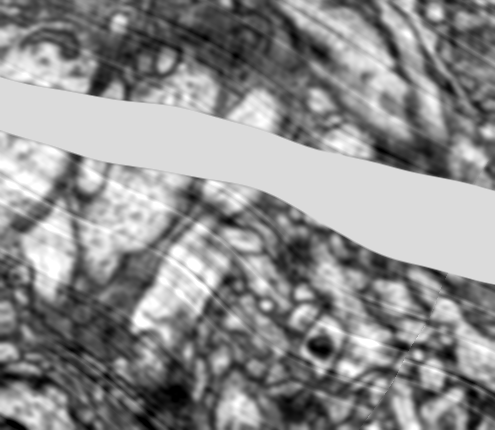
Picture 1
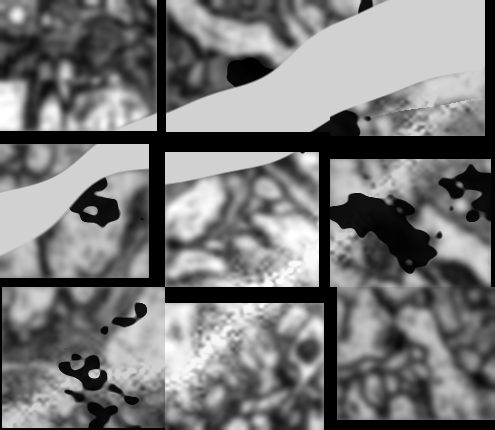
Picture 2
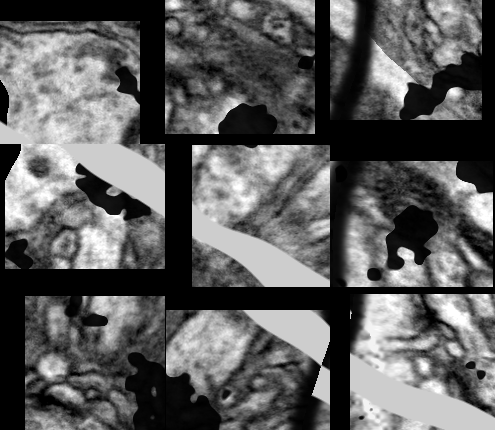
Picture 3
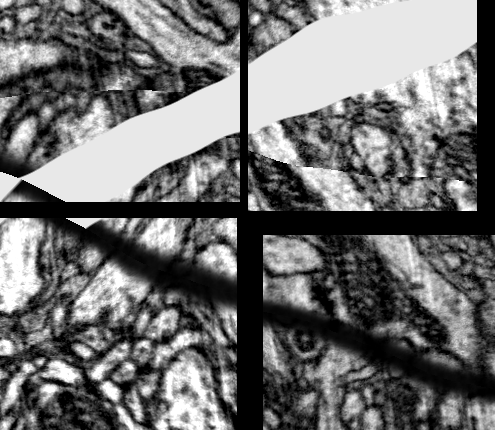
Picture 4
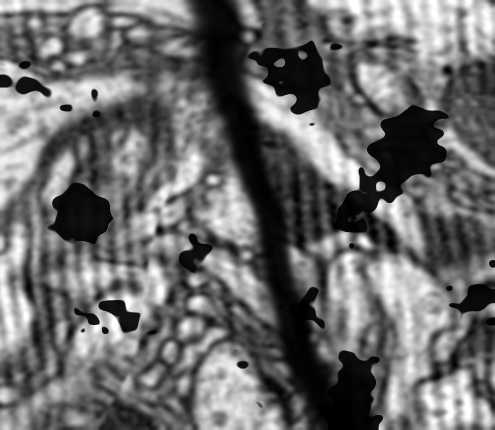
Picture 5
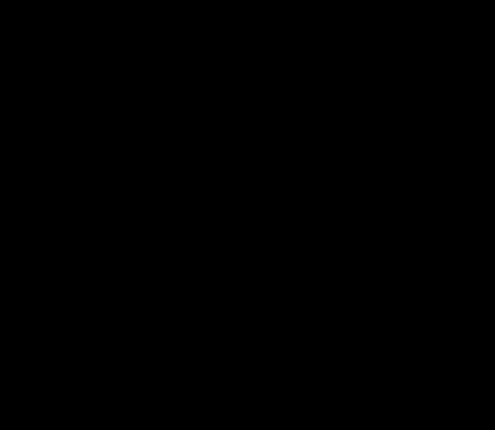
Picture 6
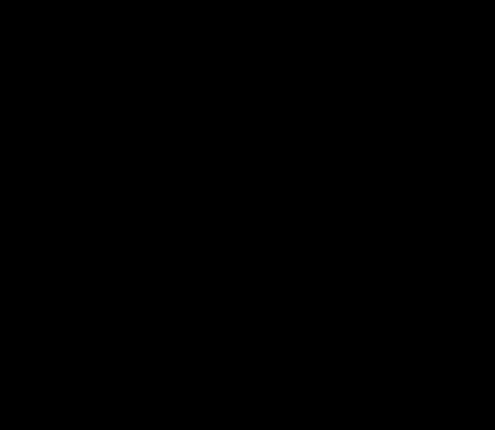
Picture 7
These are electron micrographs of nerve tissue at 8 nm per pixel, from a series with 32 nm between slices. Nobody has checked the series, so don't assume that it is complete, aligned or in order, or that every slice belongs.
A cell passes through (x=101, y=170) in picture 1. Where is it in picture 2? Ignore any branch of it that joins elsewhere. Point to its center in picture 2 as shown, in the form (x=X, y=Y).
(x=40, y=150)

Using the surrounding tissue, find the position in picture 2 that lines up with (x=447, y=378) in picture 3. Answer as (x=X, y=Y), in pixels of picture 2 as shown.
(x=413, y=398)

